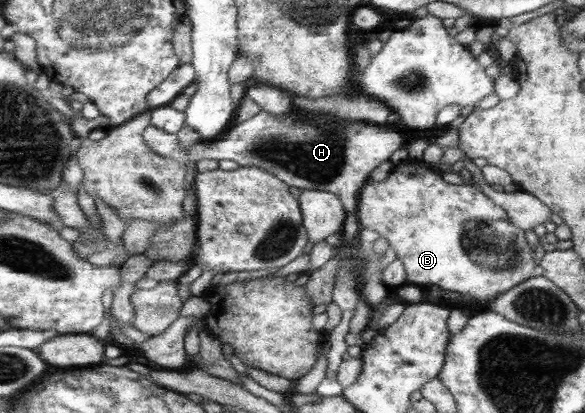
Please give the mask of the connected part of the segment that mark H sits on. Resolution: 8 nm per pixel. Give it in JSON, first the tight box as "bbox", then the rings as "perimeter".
{"bbox":[143,107,403,380],"perimeter":[[[296,107],[290,108],[285,114],[273,114],[262,110],[258,115],[244,123],[235,124],[218,141],[204,143],[201,140],[194,143],[190,149],[182,149],[178,134],[170,134],[148,125],[143,134],[147,145],[163,157],[171,158],[180,164],[194,164],[204,159],[214,159],[218,162],[224,160],[236,161],[240,166],[256,167],[275,174],[276,177],[287,182],[291,187],[300,190],[323,190],[334,193],[340,197],[347,210],[347,221],[344,227],[342,247],[345,247],[345,259],[333,293],[333,301],[343,312],[340,323],[329,333],[328,343],[331,350],[325,354],[327,368],[324,377],[334,380],[340,366],[344,363],[342,355],[348,351],[348,331],[353,313],[356,311],[360,299],[359,280],[359,235],[361,234],[361,221],[359,220],[359,197],[363,188],[371,181],[371,175],[377,168],[389,161],[391,155],[403,146],[398,132],[386,131],[388,127],[379,127],[365,121],[347,121],[342,117],[337,121],[334,129],[324,129],[313,120],[310,112]]]}

